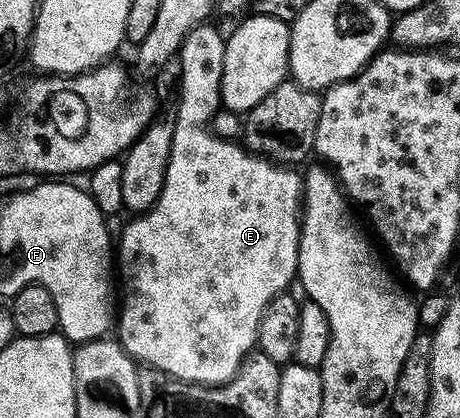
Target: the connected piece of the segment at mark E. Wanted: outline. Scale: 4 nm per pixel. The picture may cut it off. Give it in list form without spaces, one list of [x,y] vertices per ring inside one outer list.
[[[203,22],[189,32],[189,34],[182,40],[182,47],[178,50],[176,57],[176,65],[182,73],[178,76],[178,113],[172,116],[174,121],[174,137],[172,138],[172,150],[170,151],[170,157],[168,158],[168,166],[166,167],[166,173],[164,174],[164,186],[160,190],[160,198],[156,198],[156,202],[150,209],[144,214],[138,214],[133,217],[134,220],[125,225],[122,229],[122,235],[117,237],[116,240],[116,272],[122,275],[122,296],[120,292],[120,311],[116,316],[116,339],[119,344],[122,345],[129,356],[134,357],[135,361],[139,365],[154,368],[158,372],[165,372],[167,376],[174,376],[177,380],[187,380],[189,384],[209,384],[211,386],[219,386],[221,384],[227,384],[235,374],[238,373],[238,367],[241,366],[242,361],[250,355],[251,352],[255,351],[258,342],[258,326],[262,321],[262,315],[266,312],[266,307],[279,296],[282,292],[287,291],[291,286],[290,283],[295,283],[298,274],[298,239],[302,233],[302,225],[300,223],[300,217],[302,215],[302,176],[299,175],[293,167],[283,166],[275,161],[267,160],[265,156],[256,156],[253,152],[247,150],[241,143],[232,140],[221,140],[219,136],[215,136],[210,131],[209,125],[210,117],[218,111],[222,102],[222,75],[224,74],[224,50],[226,49],[226,41],[223,33],[218,33],[216,29],[210,25],[210,22]]]

